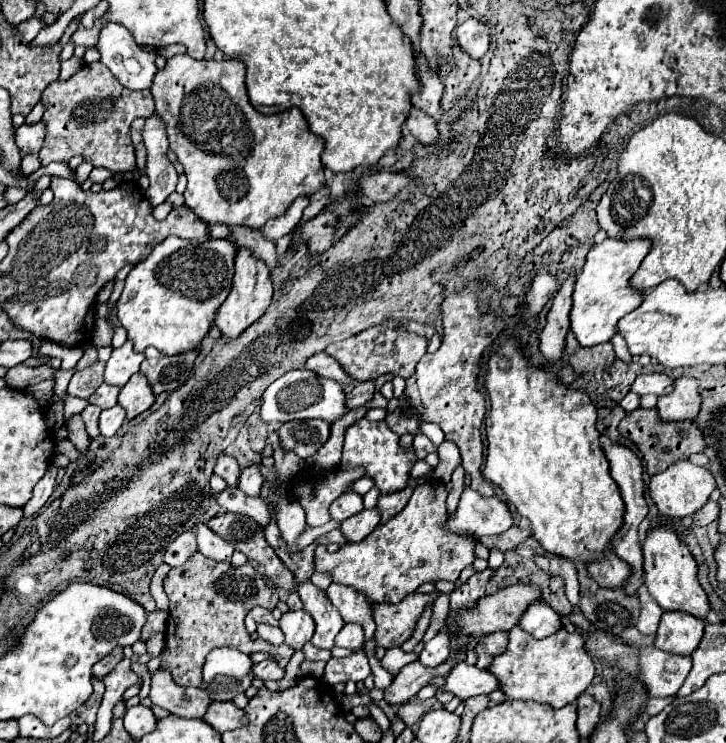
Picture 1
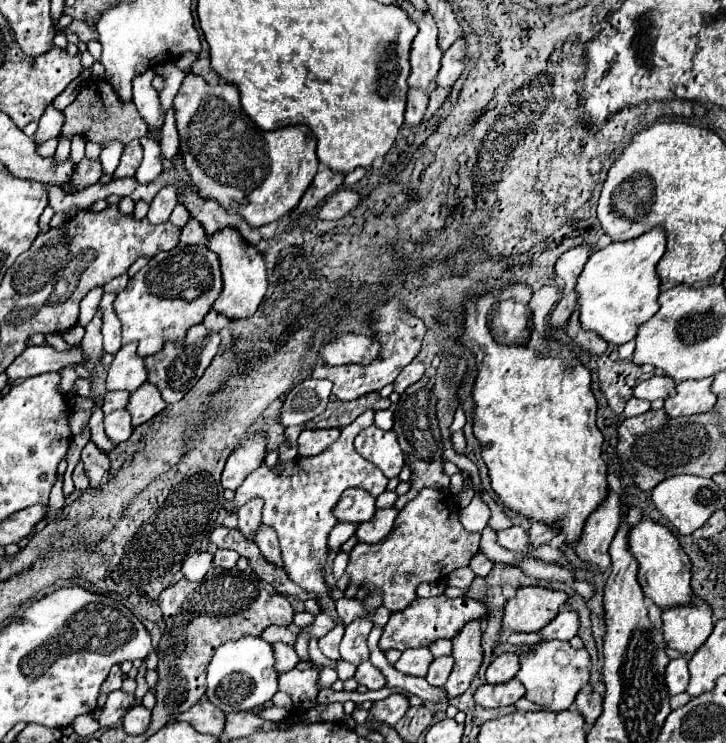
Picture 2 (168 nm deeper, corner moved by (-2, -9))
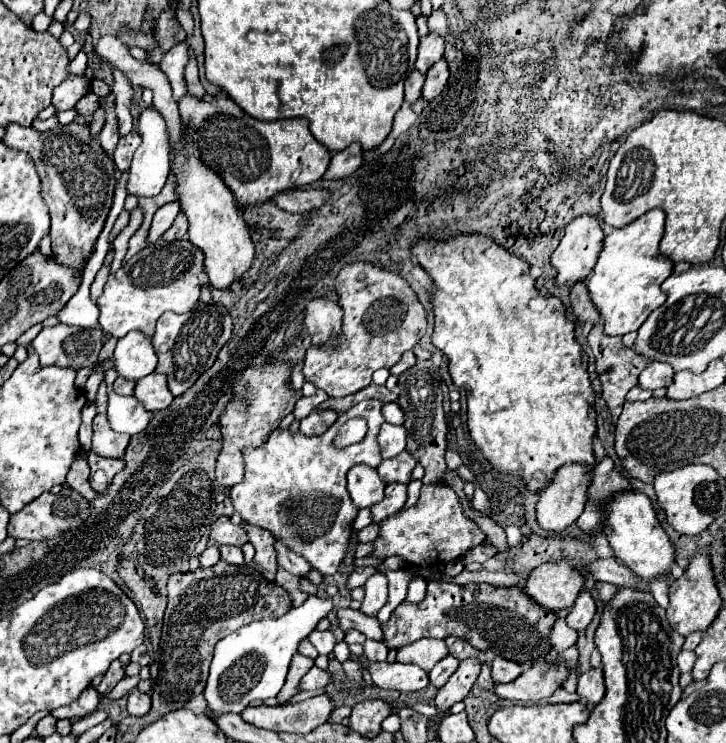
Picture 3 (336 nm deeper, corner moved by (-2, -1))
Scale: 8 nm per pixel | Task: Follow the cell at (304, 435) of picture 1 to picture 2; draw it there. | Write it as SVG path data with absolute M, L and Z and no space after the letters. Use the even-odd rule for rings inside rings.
M303 430L299 434L299 456L301 458L309 458L309 456L317 456L317 452L327 450L337 438L339 438L341 430Z

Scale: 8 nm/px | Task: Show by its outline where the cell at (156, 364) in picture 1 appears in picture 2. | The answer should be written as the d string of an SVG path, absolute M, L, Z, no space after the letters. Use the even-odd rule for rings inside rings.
M197 324L195 328L191 328L191 332L187 334L187 340L183 346L179 348L171 348L167 346L163 352L157 352L155 356L149 356L145 358L145 368L149 372L149 382L155 384L161 392L161 398L167 402L167 404L175 404L181 400L181 396L185 396L193 384L203 376L205 368L211 364L213 356L217 354L217 348L219 348L219 334L213 334L209 332L203 324Z

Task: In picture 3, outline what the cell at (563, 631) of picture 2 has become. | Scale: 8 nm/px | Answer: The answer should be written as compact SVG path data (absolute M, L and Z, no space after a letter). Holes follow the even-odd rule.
M583 590L583 592L579 594L575 606L571 608L571 612L569 612L569 616L567 616L565 620L567 620L567 624L569 624L571 628L583 632L583 630L589 626L589 622L593 620L595 610L597 610L595 598L593 598L587 590Z

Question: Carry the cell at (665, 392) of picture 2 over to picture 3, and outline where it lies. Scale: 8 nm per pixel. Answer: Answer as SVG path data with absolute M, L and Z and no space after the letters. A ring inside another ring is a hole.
M651 362L641 374L639 374L639 386L641 388L667 388L673 382L673 368L665 362Z

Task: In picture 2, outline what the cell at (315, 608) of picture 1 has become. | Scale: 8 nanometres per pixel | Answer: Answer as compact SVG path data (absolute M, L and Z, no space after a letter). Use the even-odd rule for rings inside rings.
M363 412L361 416L355 418L355 422L351 422L341 430L339 440L325 452L311 458L295 458L287 464L277 464L275 468L267 468L265 464L261 464L245 478L245 482L235 492L237 506L245 504L249 498L255 496L265 500L263 524L271 526L279 536L283 570L287 572L291 582L305 588L307 592L313 592L317 596L317 604L321 612L335 620L335 628L329 630L323 638L319 638L319 650L331 660L339 660L339 642L343 638L345 626L343 622L339 622L335 600L331 598L323 576L317 574L317 568L323 566L327 560L327 536L331 528L337 524L333 516L333 506L337 504L339 496L347 488L363 488L379 496L387 488L387 478L383 476L383 472L379 472L379 468L375 468L371 462L359 456L353 448L355 436L361 430L369 428L371 424L373 424L373 412Z

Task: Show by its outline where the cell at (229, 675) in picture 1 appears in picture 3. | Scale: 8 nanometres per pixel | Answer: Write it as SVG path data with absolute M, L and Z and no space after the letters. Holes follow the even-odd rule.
M309 596L299 608L291 608L287 614L283 614L283 618L251 622L219 640L203 692L209 708L215 714L241 714L253 700L277 696L285 684L285 676L291 658L297 654L299 642L305 640L331 610L333 602L329 598L323 600L319 596Z

